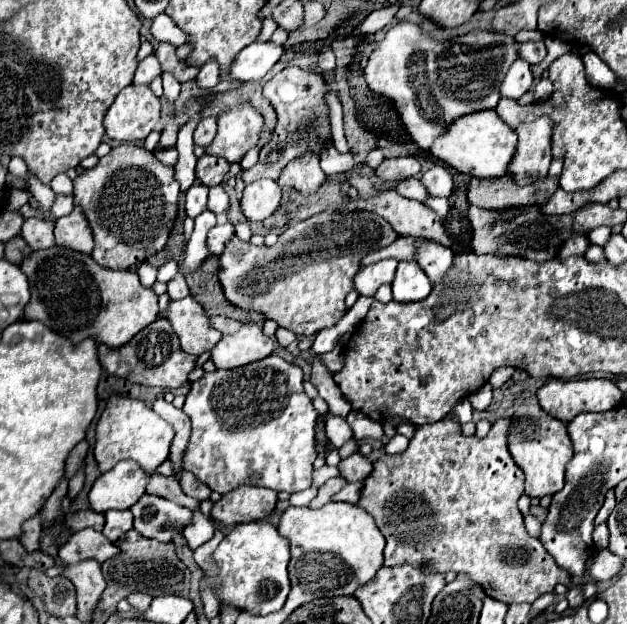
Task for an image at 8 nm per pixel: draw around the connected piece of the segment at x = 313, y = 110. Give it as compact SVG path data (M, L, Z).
M288 65L284 71L274 75L266 87L264 97L274 105L278 113L278 123L274 129L272 141L260 151L258 163L242 171L242 181L248 185L258 179L278 179L282 169L296 157L306 151L322 151L324 143L330 141L330 123L328 123L328 107L324 103L324 79L322 75L308 73L300 67Z

